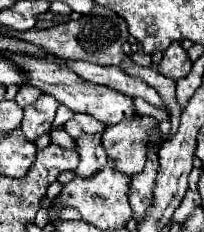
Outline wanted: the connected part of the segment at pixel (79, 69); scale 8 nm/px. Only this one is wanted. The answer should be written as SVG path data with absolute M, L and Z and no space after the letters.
M63 62L63 64L67 64L77 76L85 78L87 82L109 86L111 90L117 90L125 96L143 98L151 106L155 106L159 110L167 110L167 106L161 100L161 96L157 94L157 90L153 90L151 86L145 86L145 82L125 74L117 66L97 66L97 64L91 64L91 62Z

